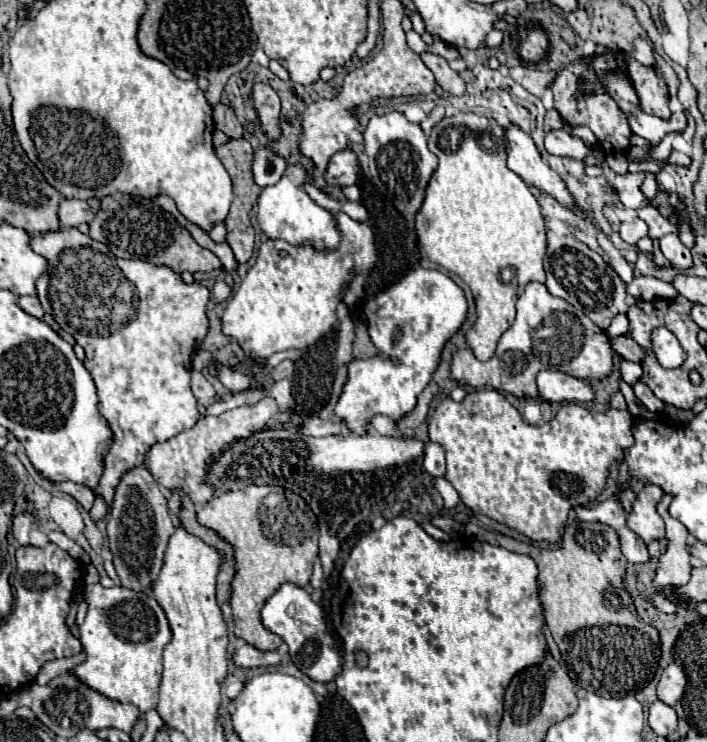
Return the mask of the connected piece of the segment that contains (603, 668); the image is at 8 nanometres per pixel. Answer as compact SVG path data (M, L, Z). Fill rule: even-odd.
M576 520L564 528L562 544L556 550L524 544L502 534L496 538L502 548L528 554L536 562L546 624L568 664L568 672L580 688L596 696L624 698L652 680L660 656L658 632L638 620L638 614L632 612L630 596L620 586L626 558L610 526Z

